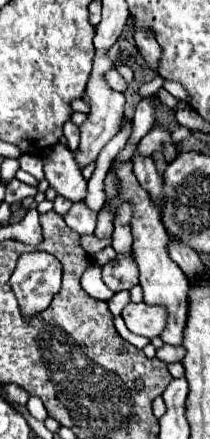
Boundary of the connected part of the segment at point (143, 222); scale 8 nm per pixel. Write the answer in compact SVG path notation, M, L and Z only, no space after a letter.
M130 160L124 164L116 166L118 172L118 180L120 180L120 194L112 200L112 208L116 210L120 202L130 200L134 204L134 218L132 218L132 236L134 236L134 244L132 250L136 254L136 262L140 268L140 286L144 290L144 302L150 306L164 306L168 310L168 320L166 320L166 330L162 330L160 340L164 344L174 344L180 346L182 344L182 332L186 326L186 312L188 312L188 290L190 290L190 282L186 278L186 274L182 274L182 270L178 266L174 266L174 262L168 256L166 250L166 230L162 226L162 220L158 216L156 206L152 204L150 196L146 194L146 190L142 190L138 186L138 180L134 176L132 164Z

